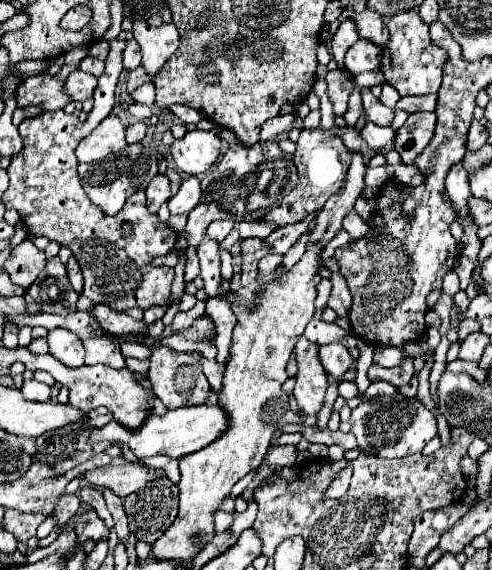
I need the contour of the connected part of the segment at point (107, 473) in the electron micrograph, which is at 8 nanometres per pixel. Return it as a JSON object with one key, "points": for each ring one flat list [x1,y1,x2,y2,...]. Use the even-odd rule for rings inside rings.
{"points":[[124,457,112,459,108,467,86,471,86,479,90,485,112,489,118,497,126,497,158,477,162,477,162,471,148,473,148,469,142,463,128,463]]}

